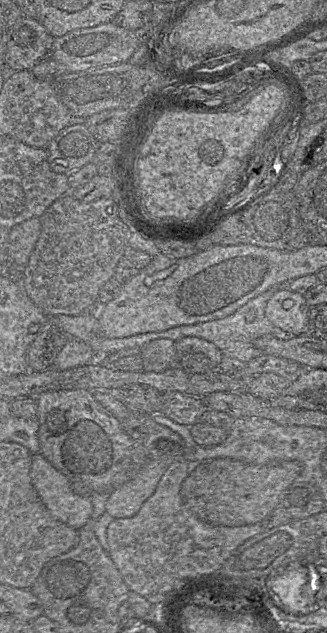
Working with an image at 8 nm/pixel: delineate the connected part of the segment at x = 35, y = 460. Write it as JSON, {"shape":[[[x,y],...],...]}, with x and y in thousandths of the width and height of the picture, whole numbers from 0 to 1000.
{"shape":[[[122,716],[98,717],[92,755],[116,784],[165,820],[229,837],[278,825],[284,799],[275,784],[229,780],[217,773],[217,760]]]}

